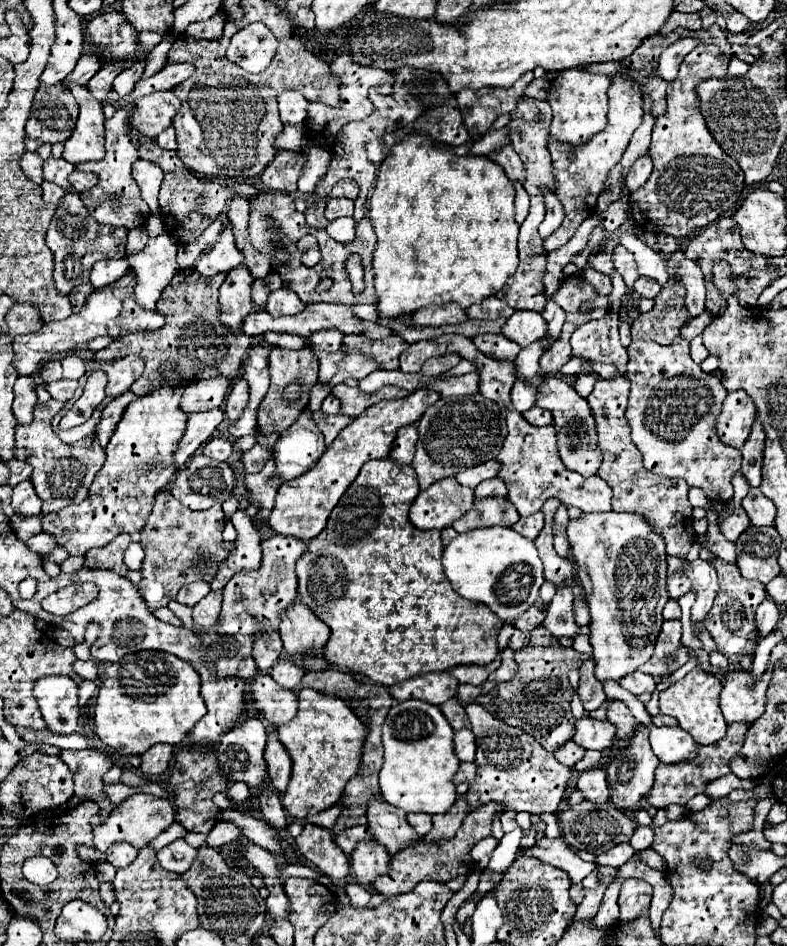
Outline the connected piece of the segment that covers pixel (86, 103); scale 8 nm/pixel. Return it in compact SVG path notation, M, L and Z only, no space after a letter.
M69 87L79 105L79 119L73 135L65 141L63 159L69 163L97 161L105 155L105 117L103 105L87 91L87 87Z

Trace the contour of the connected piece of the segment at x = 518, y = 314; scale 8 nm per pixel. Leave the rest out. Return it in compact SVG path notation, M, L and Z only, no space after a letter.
M515 311L503 327L503 335L507 339L517 341L521 347L531 345L533 341L541 339L545 333L547 333L547 323L535 311Z

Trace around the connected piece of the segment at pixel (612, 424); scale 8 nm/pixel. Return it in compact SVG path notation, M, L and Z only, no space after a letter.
M617 375L613 379L599 379L595 383L595 389L587 397L593 415L597 419L599 449L603 453L599 477L605 479L613 489L613 511L629 511L647 517L657 527L657 531L663 533L669 555L687 555L695 541L691 505L687 501L689 487L687 483L683 483L683 479L671 481L667 477L653 475L643 467L639 449L631 443L629 427L625 419L629 387L631 381L625 375Z

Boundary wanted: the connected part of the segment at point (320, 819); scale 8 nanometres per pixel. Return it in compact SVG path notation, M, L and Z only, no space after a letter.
M341 803L333 805L333 807L329 807L329 809L321 811L321 813L315 813L315 815L309 815L309 817L307 817L307 821L309 821L309 823L313 823L313 825L319 825L319 827L325 827L325 829L331 829L331 827L335 825L335 821L337 821L339 813L341 813Z

